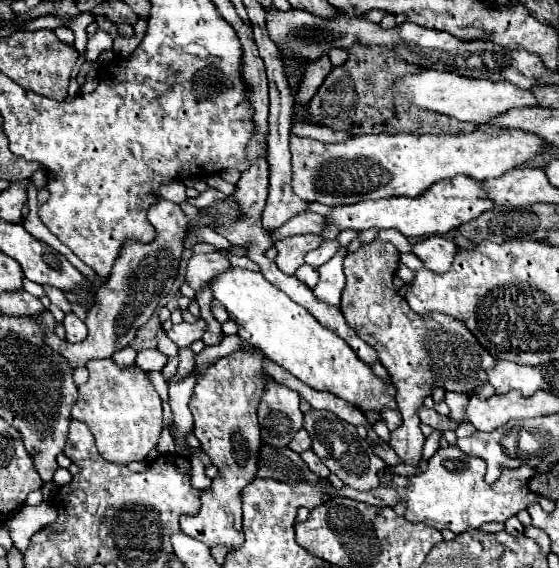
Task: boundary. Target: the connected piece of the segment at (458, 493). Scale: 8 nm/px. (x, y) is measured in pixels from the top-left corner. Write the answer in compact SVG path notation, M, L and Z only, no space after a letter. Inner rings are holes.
M439 448L433 458L427 462L427 470L411 476L405 492L405 520L407 522L423 522L435 530L453 530L455 534L465 532L467 526L479 528L485 522L505 522L515 516L519 510L525 510L529 502L539 502L539 496L527 490L527 482L533 472L527 464L519 468L503 468L499 480L489 484L483 480L485 462L481 458L465 456L457 448Z

